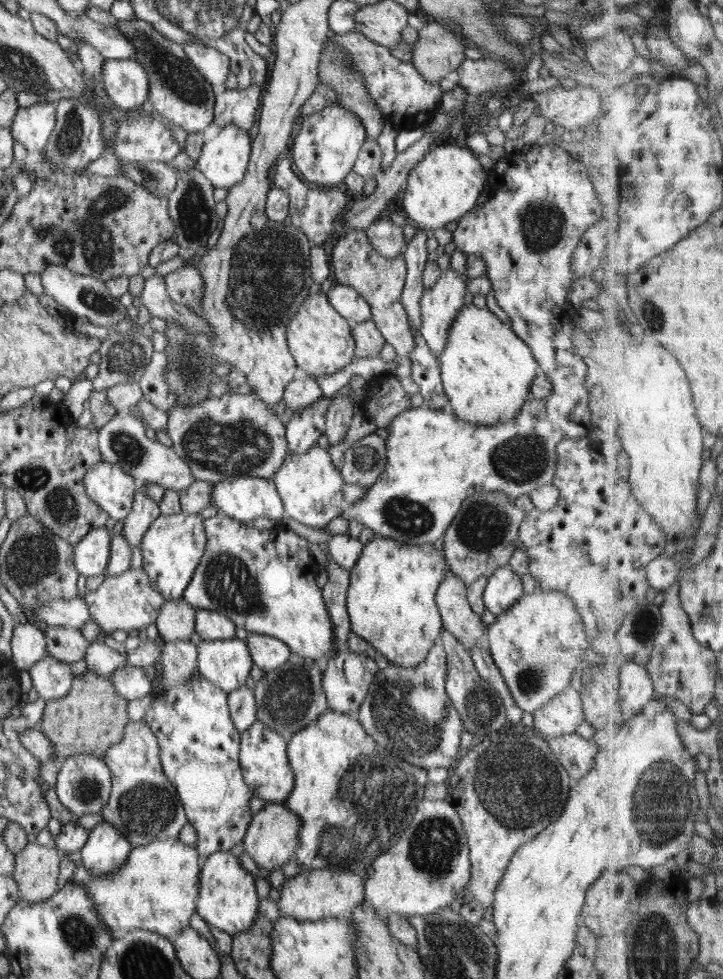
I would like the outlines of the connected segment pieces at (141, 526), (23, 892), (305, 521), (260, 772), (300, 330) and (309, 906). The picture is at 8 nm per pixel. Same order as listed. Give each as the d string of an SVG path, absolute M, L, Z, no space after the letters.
M139 481L137 483L132 510L128 514L128 517L124 519L123 530L120 533L122 534L122 538L128 540L131 549L140 544L150 524L160 514L159 503L154 502L147 495L147 483L146 481Z
M28 844L14 855L12 873L18 885L19 899L30 903L46 901L58 890L62 855L51 846Z
M316 444L304 454L287 452L284 464L272 478L283 500L286 517L313 529L325 529L333 519L343 516L340 509L343 476L336 470L326 449Z
M256 719L248 730L241 732L239 759L244 780L254 796L266 803L282 803L289 797L295 783L294 773L287 757L287 742L278 732Z
M318 291L309 294L299 306L292 320L287 324L285 337L298 367L303 368L311 377L323 377L336 374L355 356L355 338L351 331L352 324L347 321L329 303L327 294Z
M305 870L288 878L280 890L276 906L284 917L298 921L319 921L330 917L344 917L365 899L365 873L333 873L332 870Z

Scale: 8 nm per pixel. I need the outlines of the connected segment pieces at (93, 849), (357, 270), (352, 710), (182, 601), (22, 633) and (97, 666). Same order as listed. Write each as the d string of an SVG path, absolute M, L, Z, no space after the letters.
M102 820L89 830L88 840L78 852L92 875L116 873L126 863L133 846L115 826Z
M352 230L338 236L328 245L330 254L331 276L335 284L346 285L356 289L370 305L372 320L388 344L392 344L395 352L402 360L409 358L414 350L415 338L410 328L406 309L401 301L401 294L405 287L407 264L404 254L396 258L386 258L376 252L368 242L366 231Z
M350 650L338 652L325 666L322 672L322 684L324 687L326 702L329 708L336 713L356 714L365 696L368 694L371 682L375 680L379 670L376 660L369 655L358 655Z
M183 596L167 600L160 607L157 621L159 636L167 643L172 641L190 641L195 632L196 608Z
M30 622L16 625L13 628L11 650L11 660L17 669L30 669L48 655L44 630Z
M89 643L83 660L87 670L108 678L118 668L126 665L127 654L121 654L104 643Z

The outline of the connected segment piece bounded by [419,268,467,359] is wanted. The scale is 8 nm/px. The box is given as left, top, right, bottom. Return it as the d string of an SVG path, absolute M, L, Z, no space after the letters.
M452 268L441 271L434 286L423 290L419 332L437 359L446 346L450 325L464 307L466 290L466 279Z

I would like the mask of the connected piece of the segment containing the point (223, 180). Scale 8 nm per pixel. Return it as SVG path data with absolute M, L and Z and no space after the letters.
M227 124L222 128L213 129L203 142L200 156L197 158L197 168L211 182L213 188L230 189L240 183L247 173L251 143L248 131L235 124Z

